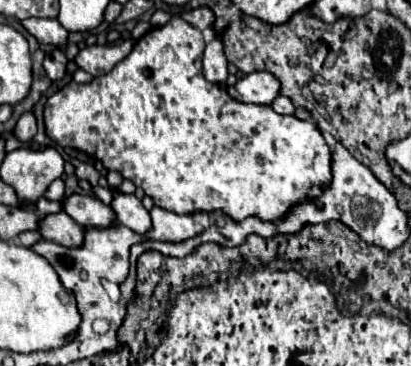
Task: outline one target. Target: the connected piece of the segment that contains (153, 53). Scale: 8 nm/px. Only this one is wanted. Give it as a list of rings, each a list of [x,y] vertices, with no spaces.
[[[173,17],[167,25],[151,29],[145,33],[133,47],[133,51],[117,63],[107,75],[95,77],[91,83],[79,85],[71,81],[61,91],[51,95],[45,103],[45,127],[47,135],[61,147],[73,147],[79,149],[97,161],[103,163],[105,169],[119,171],[125,179],[133,181],[137,187],[149,195],[157,207],[163,207],[167,211],[175,211],[177,215],[191,215],[197,211],[221,211],[229,215],[233,221],[243,221],[247,217],[259,217],[261,221],[283,221],[287,217],[287,211],[295,207],[295,203],[307,203],[307,199],[317,199],[323,195],[323,183],[331,181],[331,147],[327,145],[323,133],[319,131],[317,123],[313,119],[301,121],[295,115],[279,115],[269,105],[253,105],[253,103],[241,103],[227,95],[225,89],[221,89],[215,83],[209,83],[201,73],[201,59],[205,51],[203,35],[197,27],[187,23],[181,17]]]

